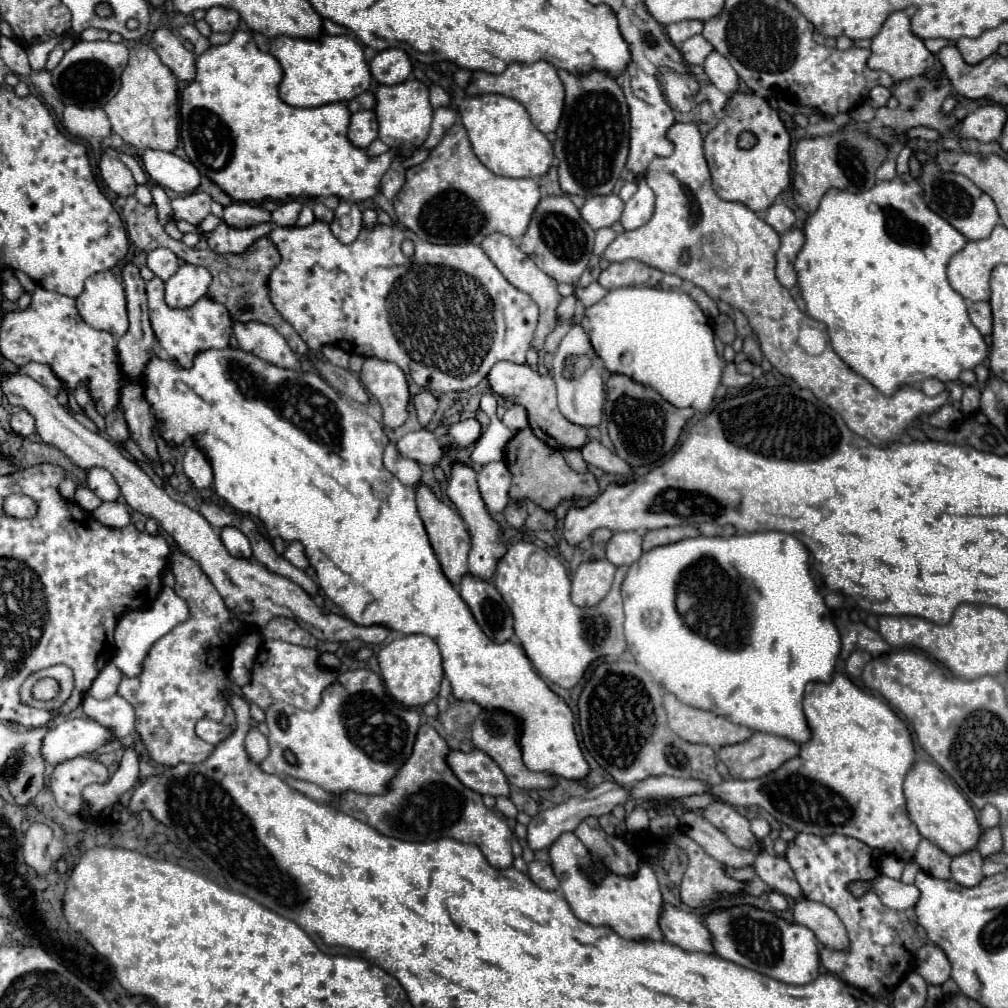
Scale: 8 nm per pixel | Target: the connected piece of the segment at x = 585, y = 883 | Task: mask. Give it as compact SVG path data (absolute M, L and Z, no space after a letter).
M564 832L552 846L550 846L550 860L556 878L560 880L560 888L564 898L568 900L572 912L592 924L592 926L610 926L616 934L628 940L664 940L664 934L660 930L660 914L662 914L662 894L656 882L654 870L642 862L636 880L628 880L622 876L616 876L612 872L606 874L602 884L590 882L580 868L592 864L592 854L588 848L576 838L574 832Z

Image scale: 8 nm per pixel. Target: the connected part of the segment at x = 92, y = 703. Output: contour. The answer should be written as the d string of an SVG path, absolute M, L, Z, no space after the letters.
M118 694L112 698L106 698L106 700L96 700L92 696L84 696L82 708L92 720L96 720L104 726L110 726L114 730L116 738L128 736L134 730L134 722L136 722L134 706Z

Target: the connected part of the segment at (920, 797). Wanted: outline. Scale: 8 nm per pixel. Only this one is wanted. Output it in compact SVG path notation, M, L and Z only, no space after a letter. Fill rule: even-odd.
M916 762L906 776L904 796L908 802L910 820L918 826L918 832L932 844L940 846L940 850L944 850L948 856L954 858L956 854L964 854L976 848L982 834L976 812L966 802L962 792L954 786L952 778L948 778L948 774L940 770L940 766L936 766L934 762Z

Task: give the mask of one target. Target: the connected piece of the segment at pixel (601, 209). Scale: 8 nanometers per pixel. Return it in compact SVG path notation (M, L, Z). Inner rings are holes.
M616 194L592 196L580 208L582 218L592 226L592 230L600 230L600 228L612 226L614 222L620 220L622 212L624 212L624 202Z

